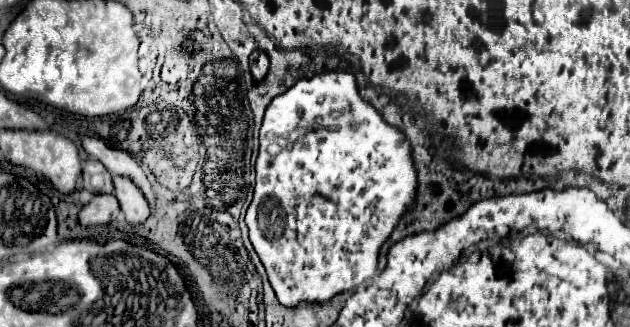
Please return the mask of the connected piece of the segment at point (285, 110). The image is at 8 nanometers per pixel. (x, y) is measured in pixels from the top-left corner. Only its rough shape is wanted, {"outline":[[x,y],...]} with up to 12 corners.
{"outline":[[348,70],[260,128],[250,242],[284,306],[378,270],[412,144]]}

